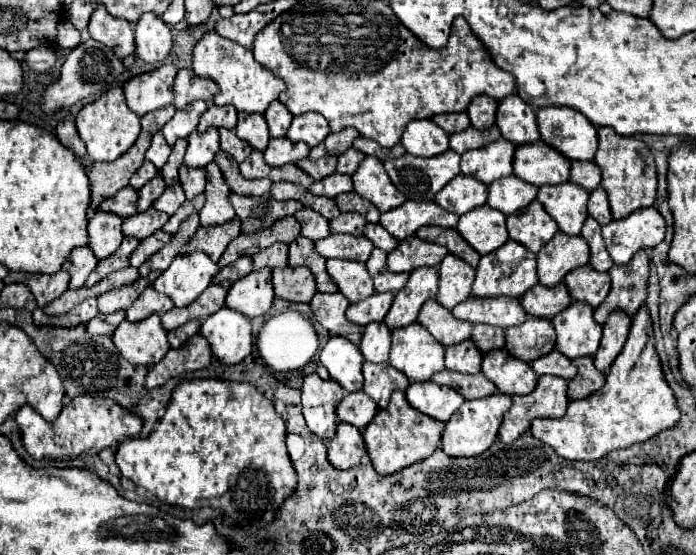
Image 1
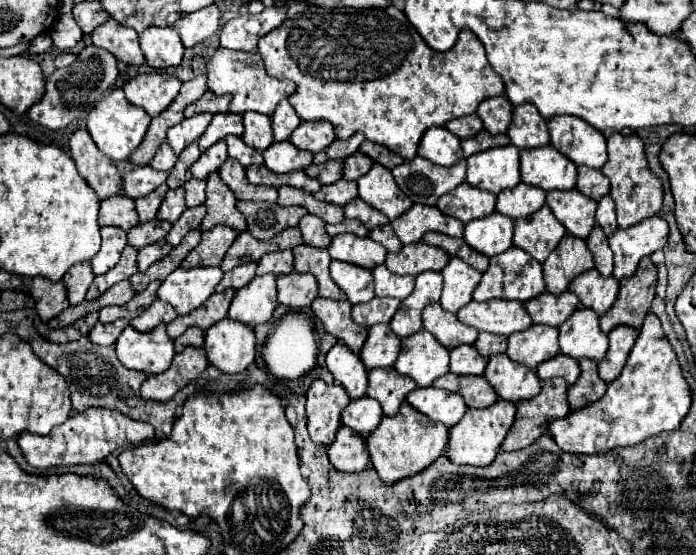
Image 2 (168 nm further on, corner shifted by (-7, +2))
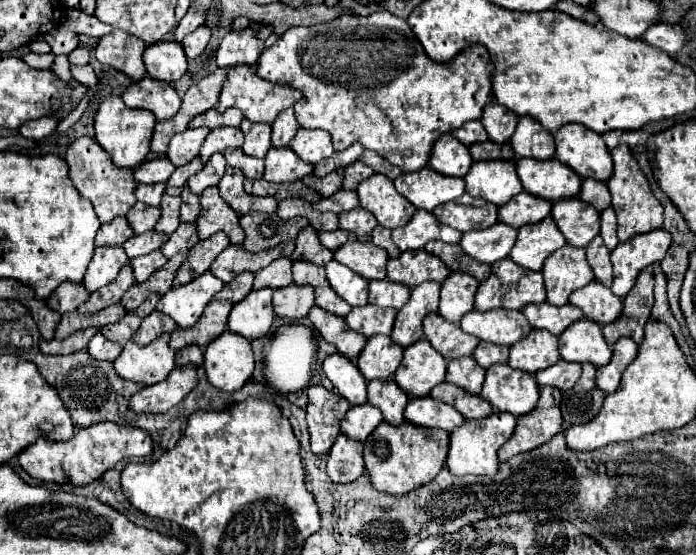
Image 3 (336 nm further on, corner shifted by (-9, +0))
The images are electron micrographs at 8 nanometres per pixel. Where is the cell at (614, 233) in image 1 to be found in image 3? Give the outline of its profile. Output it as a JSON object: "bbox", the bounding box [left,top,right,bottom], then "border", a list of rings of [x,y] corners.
{"bbox":[611,229,671,297],"border":[[[653,229],[649,233],[641,233],[631,237],[629,241],[621,241],[611,251],[613,261],[613,285],[611,291],[619,297],[625,297],[639,275],[641,269],[661,261],[671,245],[671,235],[663,229]]]}

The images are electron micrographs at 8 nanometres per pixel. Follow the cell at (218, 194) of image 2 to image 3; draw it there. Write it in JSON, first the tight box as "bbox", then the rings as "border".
{"bbox":[197,187,245,243],"border":[[[209,187],[201,193],[201,215],[197,219],[197,231],[201,239],[223,231],[231,243],[241,243],[245,237],[245,231],[239,225],[239,215],[223,201],[223,197],[219,197],[217,187]]]}

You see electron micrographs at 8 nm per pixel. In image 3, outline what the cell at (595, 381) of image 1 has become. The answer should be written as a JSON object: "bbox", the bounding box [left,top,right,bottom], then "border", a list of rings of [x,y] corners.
{"bbox":[561,363,605,425],"border":[[[585,363],[583,375],[577,381],[577,385],[563,393],[561,401],[563,421],[567,425],[581,425],[591,421],[599,413],[603,399],[605,393],[595,385],[595,367]]]}

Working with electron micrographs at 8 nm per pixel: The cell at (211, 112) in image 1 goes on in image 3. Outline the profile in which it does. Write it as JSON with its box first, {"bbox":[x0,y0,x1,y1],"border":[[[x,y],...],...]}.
{"bbox":[201,127,243,163],"border":[[[217,127],[217,129],[211,129],[211,133],[207,135],[205,143],[201,145],[201,161],[207,163],[209,157],[217,151],[223,151],[227,147],[241,147],[243,145],[243,133],[241,129],[235,129],[235,127]]]}

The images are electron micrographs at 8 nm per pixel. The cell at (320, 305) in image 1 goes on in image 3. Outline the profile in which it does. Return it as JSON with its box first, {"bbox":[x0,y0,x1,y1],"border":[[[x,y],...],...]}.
{"bbox":[309,305,367,361],"border":[[[317,305],[309,311],[309,319],[313,329],[329,343],[333,343],[339,353],[349,357],[351,361],[357,361],[359,353],[363,351],[367,337],[361,337],[353,329],[349,329],[347,321],[343,317],[337,317],[325,309],[319,309]]]}

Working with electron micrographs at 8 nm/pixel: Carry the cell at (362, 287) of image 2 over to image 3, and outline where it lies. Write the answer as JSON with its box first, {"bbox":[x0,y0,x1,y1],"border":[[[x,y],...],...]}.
{"bbox":[325,259,367,307],"border":[[[331,259],[325,265],[325,271],[329,285],[341,299],[345,299],[351,307],[367,305],[367,279],[363,279],[361,275],[357,275],[355,271],[351,271],[335,259]]]}

